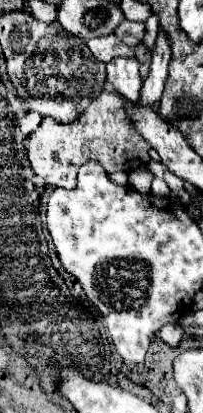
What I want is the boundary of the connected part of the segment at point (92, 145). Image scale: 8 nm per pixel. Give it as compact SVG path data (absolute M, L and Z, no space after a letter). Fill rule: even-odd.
M103 91L73 123L63 125L51 117L45 117L39 129L29 135L29 143L33 145L33 161L29 163L35 175L45 179L47 185L63 187L63 189L75 189L77 171L89 159L101 163L107 173L115 173L115 171L129 173L137 167L143 167L151 159L149 157L151 145L143 137L139 137L135 127L131 127L131 119L127 119L125 103L121 95L115 91Z

